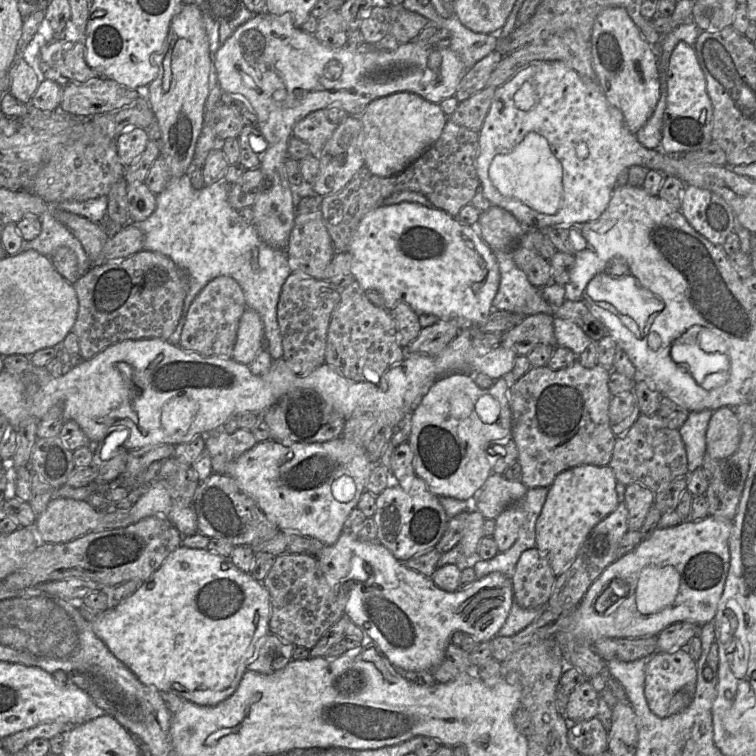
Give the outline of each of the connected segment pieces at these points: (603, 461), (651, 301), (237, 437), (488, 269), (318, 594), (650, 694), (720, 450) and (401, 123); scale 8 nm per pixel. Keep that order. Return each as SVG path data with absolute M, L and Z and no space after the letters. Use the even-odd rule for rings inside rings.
M577 359L571 366L553 370L547 366L531 368L509 389L512 410L511 437L518 450L518 462L522 467L521 481L528 488L550 487L555 477L564 470L592 464L607 466L611 460L616 435L610 428L609 406L612 395L608 388L610 372L613 369L599 364L586 368Z
M606 272L600 273L589 281L585 291L595 301L606 301L606 303L595 304L616 312L622 323L639 339L646 337L654 317L664 308L662 300L654 296L649 290L641 288L637 280L627 274L614 276Z
M220 428L206 434L205 449L210 455L213 473L227 474L230 464L257 443L253 433L242 428L231 434Z
M402 202L371 210L359 222L348 252L352 257L351 272L355 280L364 291L378 292L387 310L405 302L418 315L433 314L439 319L465 318L474 324L485 324L492 312L500 281L494 252L483 241L476 226L464 225L457 217L433 206Z
M285 554L275 562L263 580L271 600L269 632L294 646L311 650L323 634L342 616L347 602L347 586L335 593L328 584L315 556Z
M685 648L674 652L656 651L645 667L645 698L650 710L660 718L683 711L692 702L696 691L696 661Z
M723 406L713 411L706 431L706 453L716 460L725 459L738 449L740 440L735 409Z
M398 92L371 101L358 116L362 123L362 151L365 166L379 177L390 177L403 172L420 158L441 136L448 117L437 103L432 103L410 92Z

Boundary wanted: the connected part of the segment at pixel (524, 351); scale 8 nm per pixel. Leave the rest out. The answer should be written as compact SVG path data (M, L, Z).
M538 313L524 317L511 329L503 332L501 346L516 355L528 355L538 345L556 347L554 316Z

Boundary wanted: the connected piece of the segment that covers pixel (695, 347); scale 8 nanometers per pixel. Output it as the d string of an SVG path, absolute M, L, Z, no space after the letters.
M693 325L677 338L670 356L677 364L686 364L693 378L705 389L727 381L730 360L727 343L711 330Z

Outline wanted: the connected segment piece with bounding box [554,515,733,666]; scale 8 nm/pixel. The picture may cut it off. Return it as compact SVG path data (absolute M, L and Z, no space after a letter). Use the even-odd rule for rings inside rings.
M708 515L701 520L692 520L690 518L685 519L680 524L673 527L656 528L653 533L649 537L644 538L634 550L628 552L621 557L618 557L614 562L608 565L600 574L600 576L591 584L588 591L585 593L584 597L580 601L578 606L575 608L571 623L565 629L554 635L560 644L564 656L564 661L566 662L566 666L568 656L572 652L573 646L575 646L579 642L595 642L600 638L640 638L644 636L657 636L663 629L673 623L687 621L695 623L699 626L703 626L704 624L712 622L716 615L718 602L721 598L730 566L729 539L732 529L733 520L725 518L718 518L715 516ZM614 579L620 579L621 581L626 583L627 593L623 597L617 597L617 600L608 609L606 609L606 611L604 611L603 613L598 613L595 609L596 599L600 595L601 591L603 591Z

